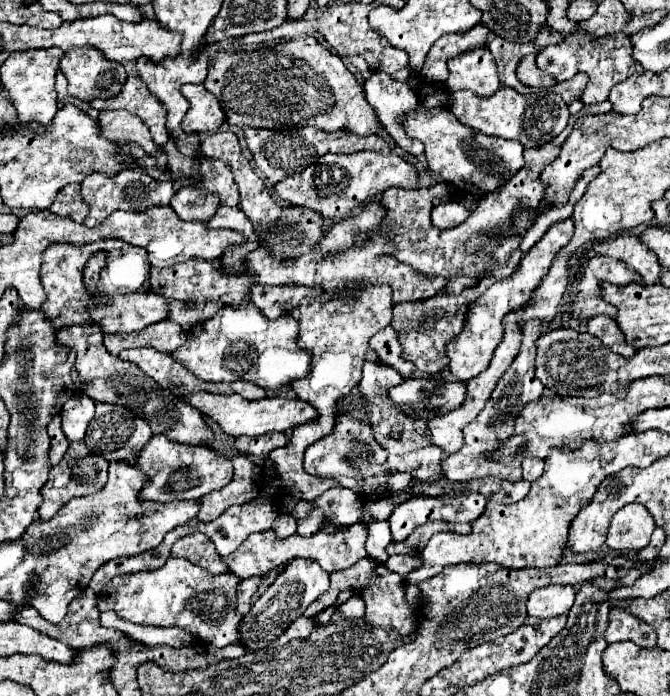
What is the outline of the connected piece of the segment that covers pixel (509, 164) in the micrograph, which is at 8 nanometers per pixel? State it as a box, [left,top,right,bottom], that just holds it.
[404,106,524,198]

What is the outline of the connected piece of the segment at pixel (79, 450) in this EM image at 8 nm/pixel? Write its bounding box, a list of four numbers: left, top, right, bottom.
[38,442,108,520]

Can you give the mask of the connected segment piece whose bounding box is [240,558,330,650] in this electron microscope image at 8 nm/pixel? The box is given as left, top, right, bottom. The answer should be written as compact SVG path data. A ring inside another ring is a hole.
M310 558L290 560L276 576L276 580L266 588L266 592L256 600L254 608L242 618L242 640L240 644L250 646L250 650L264 648L264 640L270 642L278 638L284 628L288 628L302 612L330 586L328 574Z

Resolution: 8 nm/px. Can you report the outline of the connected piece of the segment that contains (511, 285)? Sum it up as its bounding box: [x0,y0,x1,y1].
[446,218,574,382]

